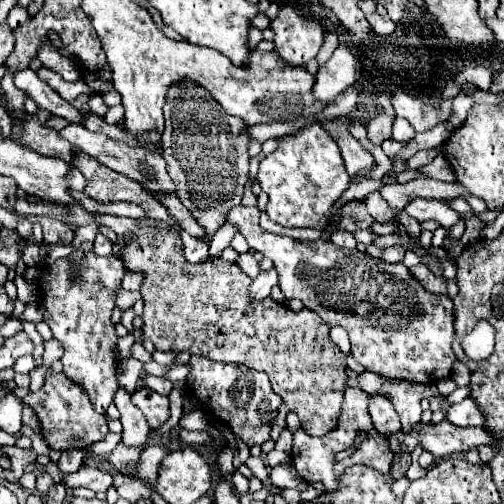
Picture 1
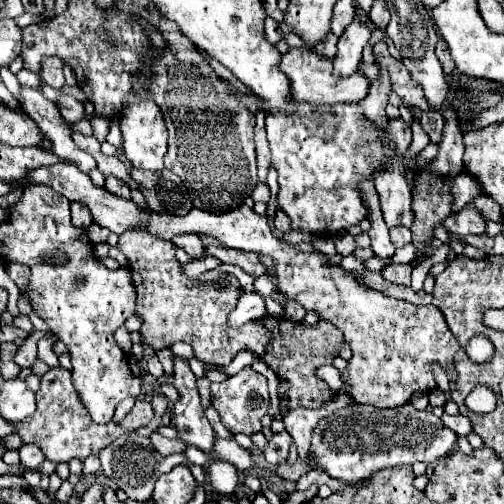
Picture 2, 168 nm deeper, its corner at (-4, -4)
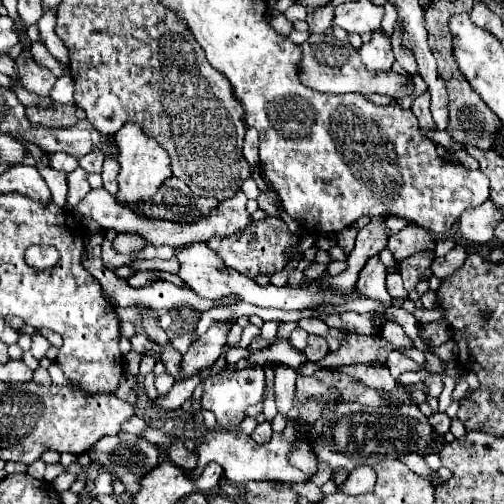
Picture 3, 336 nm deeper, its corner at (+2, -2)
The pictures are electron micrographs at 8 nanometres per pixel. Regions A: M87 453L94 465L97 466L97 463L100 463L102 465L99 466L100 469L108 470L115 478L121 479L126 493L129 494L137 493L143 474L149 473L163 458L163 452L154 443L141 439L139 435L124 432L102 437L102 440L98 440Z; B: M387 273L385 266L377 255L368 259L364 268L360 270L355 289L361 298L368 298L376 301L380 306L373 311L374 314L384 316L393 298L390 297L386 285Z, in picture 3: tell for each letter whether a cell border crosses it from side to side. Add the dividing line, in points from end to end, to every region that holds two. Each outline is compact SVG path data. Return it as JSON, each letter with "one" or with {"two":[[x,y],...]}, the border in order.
{"A":"one","B":"one"}

